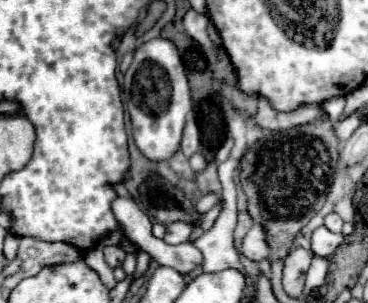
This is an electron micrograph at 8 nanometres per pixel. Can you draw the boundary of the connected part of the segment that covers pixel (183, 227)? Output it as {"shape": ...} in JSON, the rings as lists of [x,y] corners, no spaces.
{"shape":[[[176,221],[176,223],[168,225],[166,235],[164,235],[164,241],[166,241],[168,245],[184,243],[184,241],[188,241],[188,239],[190,239],[190,231],[192,231],[192,225],[182,223],[182,221]]]}

